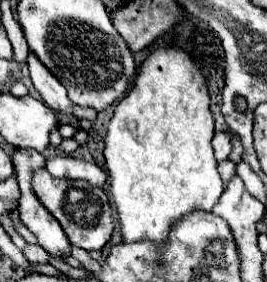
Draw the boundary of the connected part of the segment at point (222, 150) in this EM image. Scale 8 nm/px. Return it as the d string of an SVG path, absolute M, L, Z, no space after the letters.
M215 132L211 143L218 162L229 158L232 145L227 132Z

